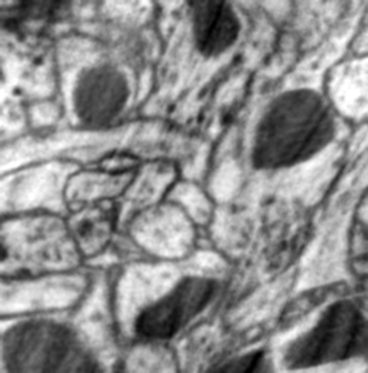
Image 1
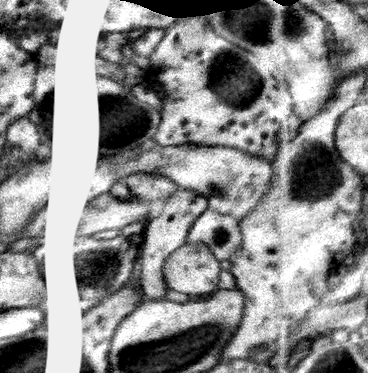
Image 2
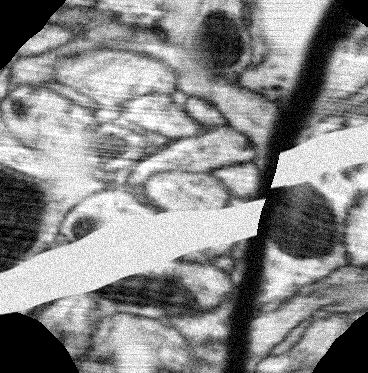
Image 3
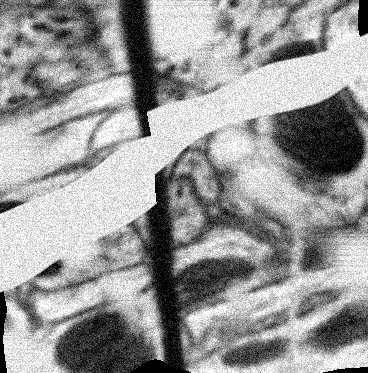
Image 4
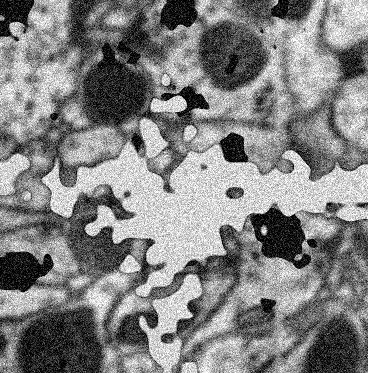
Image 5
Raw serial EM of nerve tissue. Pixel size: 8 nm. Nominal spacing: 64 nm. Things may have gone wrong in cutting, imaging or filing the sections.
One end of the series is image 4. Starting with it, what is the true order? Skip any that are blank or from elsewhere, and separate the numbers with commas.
4, 1, 3, 2, 5

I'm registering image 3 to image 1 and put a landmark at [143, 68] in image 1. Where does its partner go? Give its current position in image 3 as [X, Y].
[257, 49]

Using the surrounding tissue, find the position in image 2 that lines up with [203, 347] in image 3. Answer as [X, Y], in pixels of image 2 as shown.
[261, 353]

